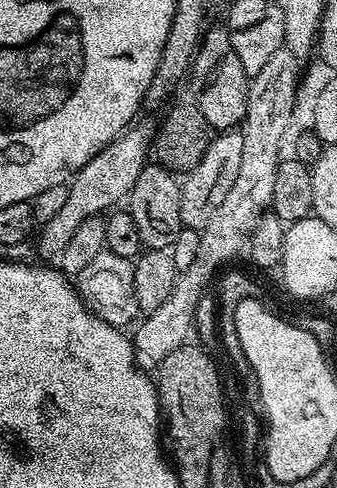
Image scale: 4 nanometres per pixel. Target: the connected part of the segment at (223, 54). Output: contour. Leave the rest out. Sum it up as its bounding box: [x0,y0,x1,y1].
[190,25,250,132]

